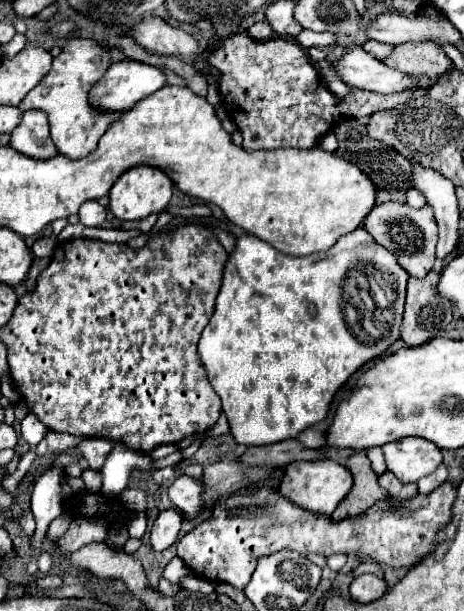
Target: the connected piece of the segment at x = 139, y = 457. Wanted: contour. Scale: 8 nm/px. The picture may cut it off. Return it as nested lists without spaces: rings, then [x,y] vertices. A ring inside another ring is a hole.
[[[117,444],[113,452],[107,454],[105,464],[99,468],[103,480],[103,494],[107,498],[119,496],[129,486],[129,472],[133,468],[151,470],[151,458],[143,452],[133,452],[125,444]]]

